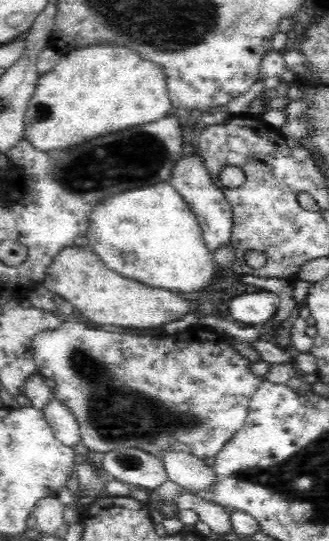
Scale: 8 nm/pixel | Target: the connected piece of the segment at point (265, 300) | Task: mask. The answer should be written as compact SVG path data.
M258 289L253 293L242 293L228 304L228 315L246 325L264 324L278 310L280 299L276 293Z

